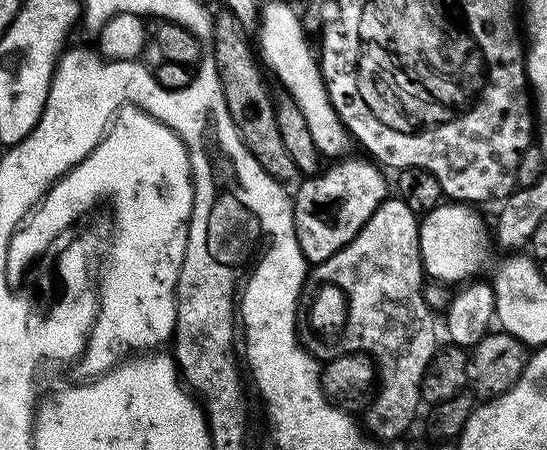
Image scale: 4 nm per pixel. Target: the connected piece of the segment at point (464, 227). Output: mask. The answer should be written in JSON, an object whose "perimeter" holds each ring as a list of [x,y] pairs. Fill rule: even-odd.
{"perimeter":[[[441,203],[420,218],[421,263],[425,266],[426,278],[437,283],[464,282],[484,263],[489,241],[481,230],[480,215],[469,209],[472,208],[465,203]]]}

